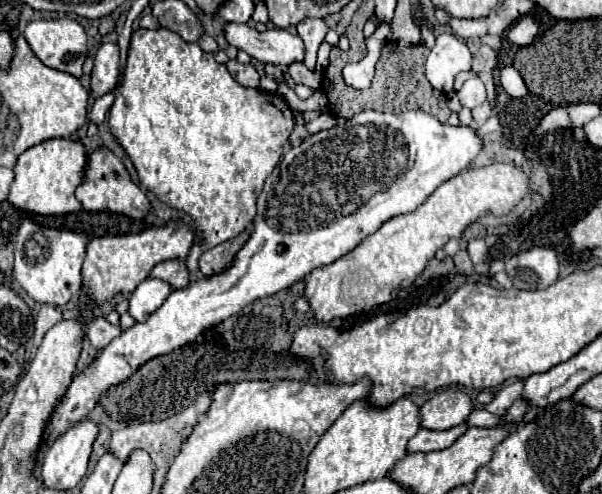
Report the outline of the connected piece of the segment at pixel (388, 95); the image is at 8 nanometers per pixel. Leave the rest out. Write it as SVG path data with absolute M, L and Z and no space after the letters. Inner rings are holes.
M389 42L381 50L381 58L377 62L377 70L375 70L375 78L373 78L371 88L355 90L351 86L347 86L341 78L341 68L343 68L345 60L341 58L341 52L335 48L331 54L331 66L325 70L325 76L323 76L323 90L329 98L329 110L335 116L343 116L343 118L351 118L363 110L379 110L379 112L423 110L423 112L429 112L431 116L437 116L437 120L447 122L451 112L445 106L445 98L425 78L427 56L429 56L429 48L425 48L423 44L401 46L397 42Z

